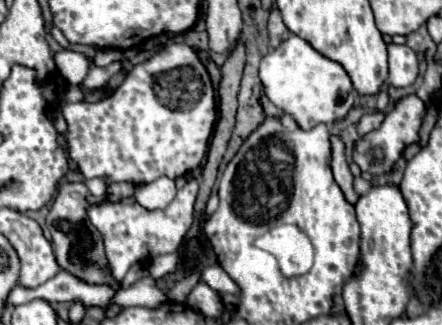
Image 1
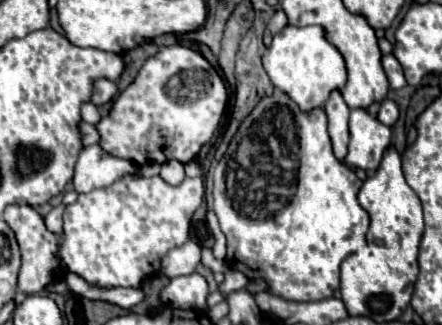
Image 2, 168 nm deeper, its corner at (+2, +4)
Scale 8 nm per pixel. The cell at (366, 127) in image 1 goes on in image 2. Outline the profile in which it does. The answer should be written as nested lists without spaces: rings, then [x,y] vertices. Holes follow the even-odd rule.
[[[384,100],[382,104],[380,104],[380,112],[378,112],[378,120],[382,122],[382,124],[386,124],[386,126],[394,126],[396,124],[396,120],[398,120],[398,116],[400,116],[400,110],[398,110],[398,104],[394,102],[394,100]]]

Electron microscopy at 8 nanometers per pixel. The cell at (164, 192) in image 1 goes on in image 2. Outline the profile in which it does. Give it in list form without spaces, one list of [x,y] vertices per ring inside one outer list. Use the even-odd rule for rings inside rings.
[[[170,160],[170,162],[166,162],[166,164],[162,164],[160,176],[162,176],[168,184],[176,186],[176,184],[180,184],[180,182],[186,178],[186,174],[184,174],[184,164],[178,162],[178,160]]]

